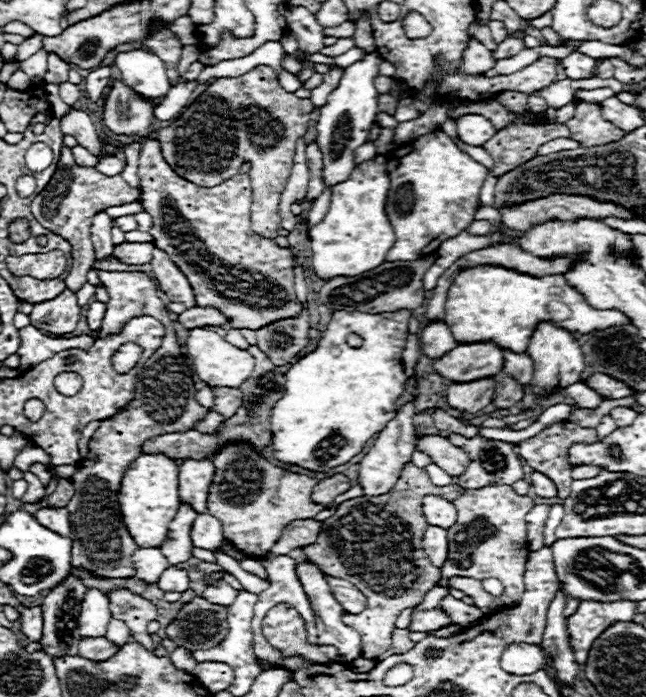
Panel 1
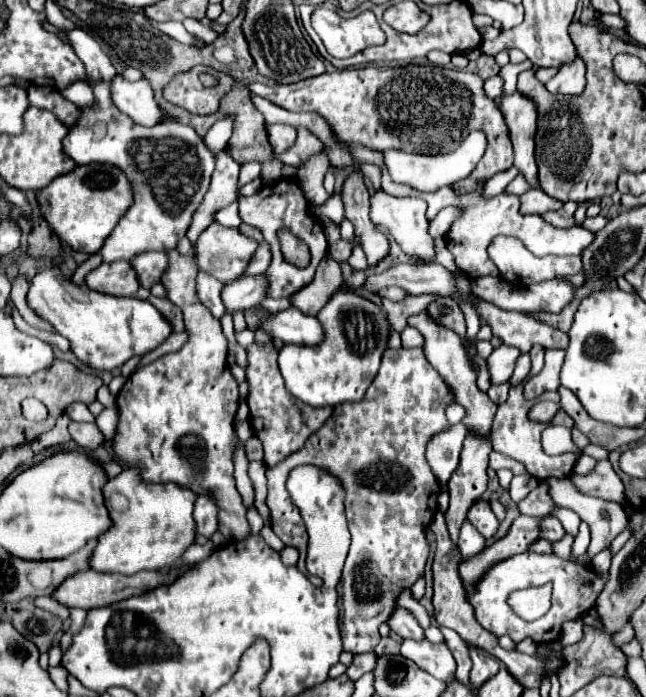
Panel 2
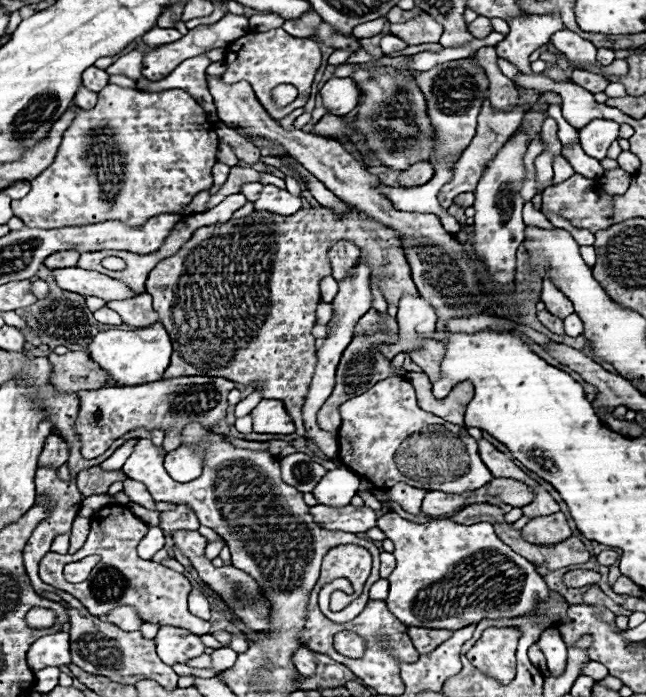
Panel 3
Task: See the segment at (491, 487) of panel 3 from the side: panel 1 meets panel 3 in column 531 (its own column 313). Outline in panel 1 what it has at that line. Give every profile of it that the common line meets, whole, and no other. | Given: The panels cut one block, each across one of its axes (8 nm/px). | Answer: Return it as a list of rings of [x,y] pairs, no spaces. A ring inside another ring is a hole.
[[[334,474],[330,478],[320,480],[314,490],[312,490],[312,498],[316,500],[316,504],[328,504],[332,502],[340,492],[346,492],[350,488],[350,478],[346,478],[344,474]]]

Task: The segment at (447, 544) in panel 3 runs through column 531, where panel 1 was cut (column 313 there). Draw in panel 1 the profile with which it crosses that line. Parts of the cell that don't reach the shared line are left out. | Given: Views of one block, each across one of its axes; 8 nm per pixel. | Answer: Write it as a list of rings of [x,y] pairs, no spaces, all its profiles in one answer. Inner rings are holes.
[[[300,562],[298,576],[302,576],[302,588],[306,588],[306,596],[310,596],[314,614],[320,616],[320,622],[316,622],[320,642],[336,646],[338,652],[348,660],[358,658],[362,646],[360,634],[354,628],[342,624],[344,608],[332,596],[324,572],[314,562]]]

